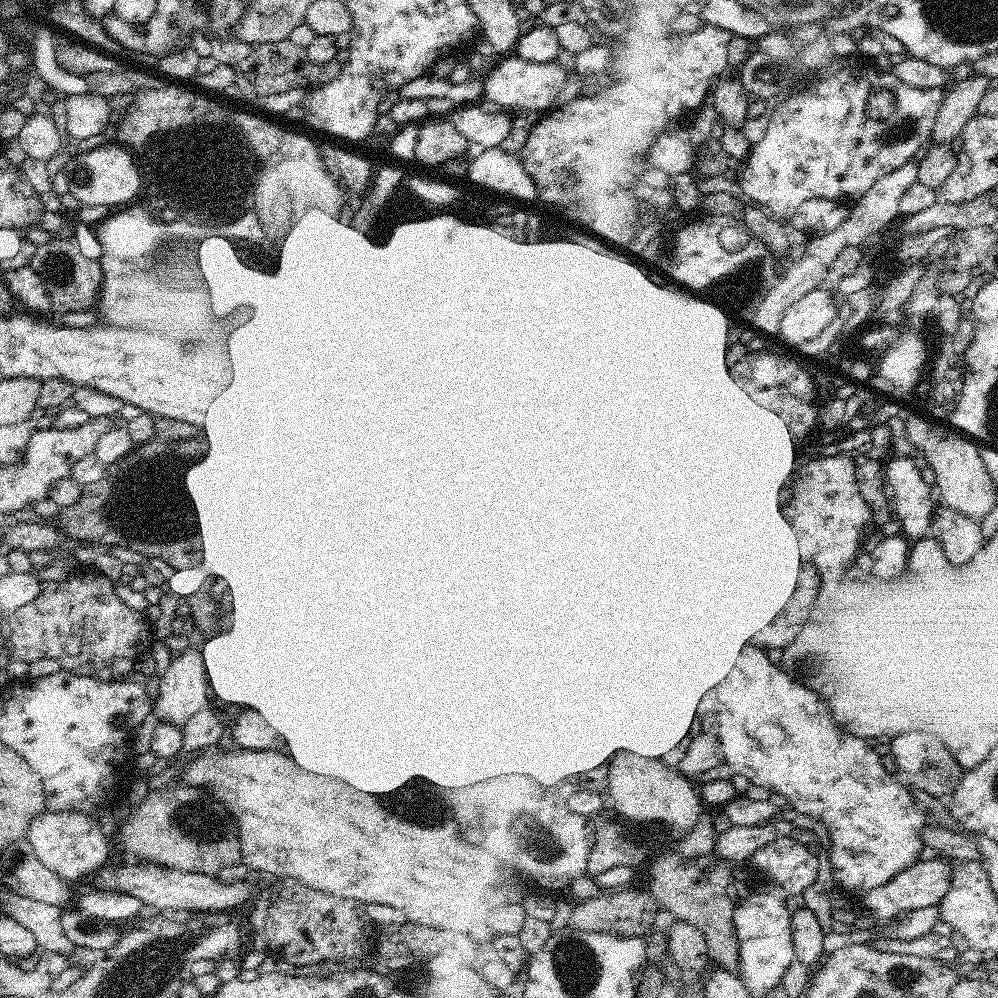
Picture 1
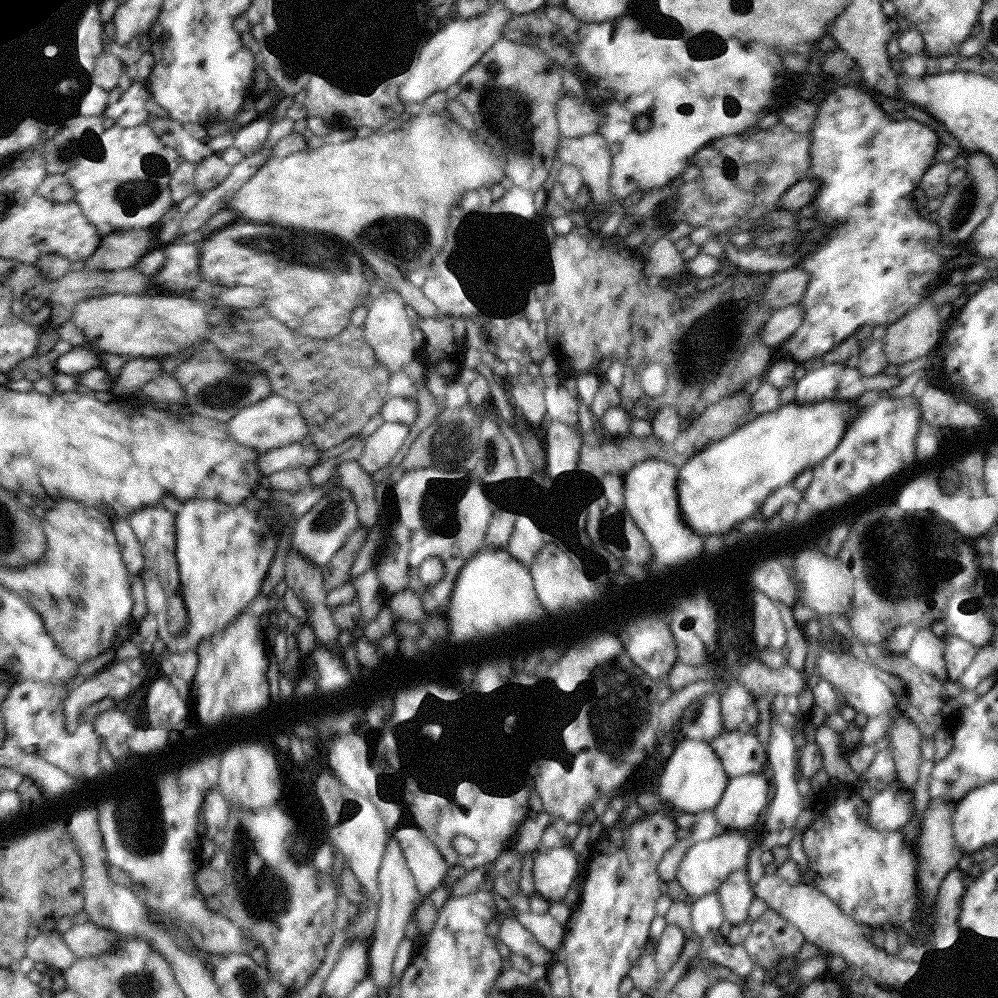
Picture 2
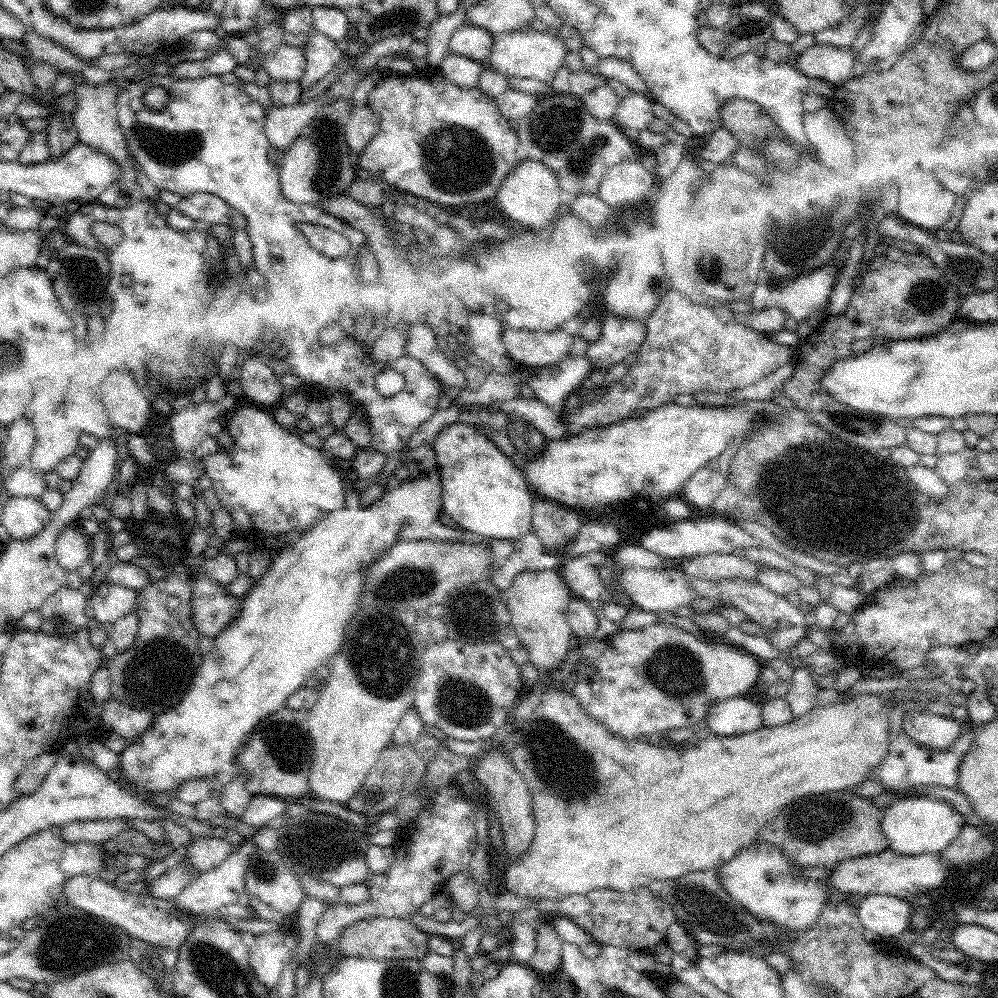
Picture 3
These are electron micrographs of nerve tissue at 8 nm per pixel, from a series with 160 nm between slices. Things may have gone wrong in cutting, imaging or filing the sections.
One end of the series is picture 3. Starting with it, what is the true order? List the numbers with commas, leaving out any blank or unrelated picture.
3, 1, 2

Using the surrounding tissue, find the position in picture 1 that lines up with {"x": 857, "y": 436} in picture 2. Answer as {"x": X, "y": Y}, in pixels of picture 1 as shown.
{"x": 121, "y": 329}

